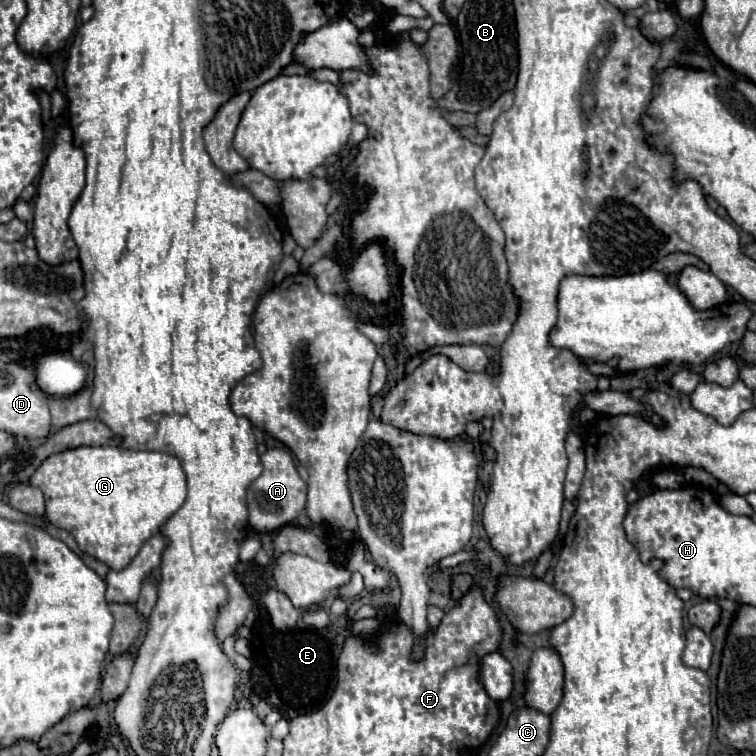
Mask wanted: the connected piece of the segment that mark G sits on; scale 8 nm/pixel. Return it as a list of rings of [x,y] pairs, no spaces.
[[[77,447],[51,455],[29,479],[45,495],[45,515],[55,527],[69,531],[79,549],[113,571],[125,569],[139,553],[143,543],[155,535],[169,517],[183,505],[187,495],[187,481],[177,457],[161,451],[137,451],[121,447]]]

